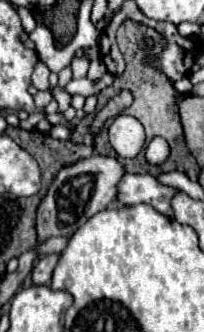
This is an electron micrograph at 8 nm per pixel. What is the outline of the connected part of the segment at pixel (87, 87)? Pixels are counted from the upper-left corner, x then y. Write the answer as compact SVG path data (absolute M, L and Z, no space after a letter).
M105 74L101 80L97 80L97 82L91 82L89 78L79 78L79 80L71 80L71 84L69 84L69 92L71 94L81 94L81 96L91 96L91 94L97 94L97 92L101 92L105 86L111 86L111 82L113 82L113 76L109 76L109 74Z

